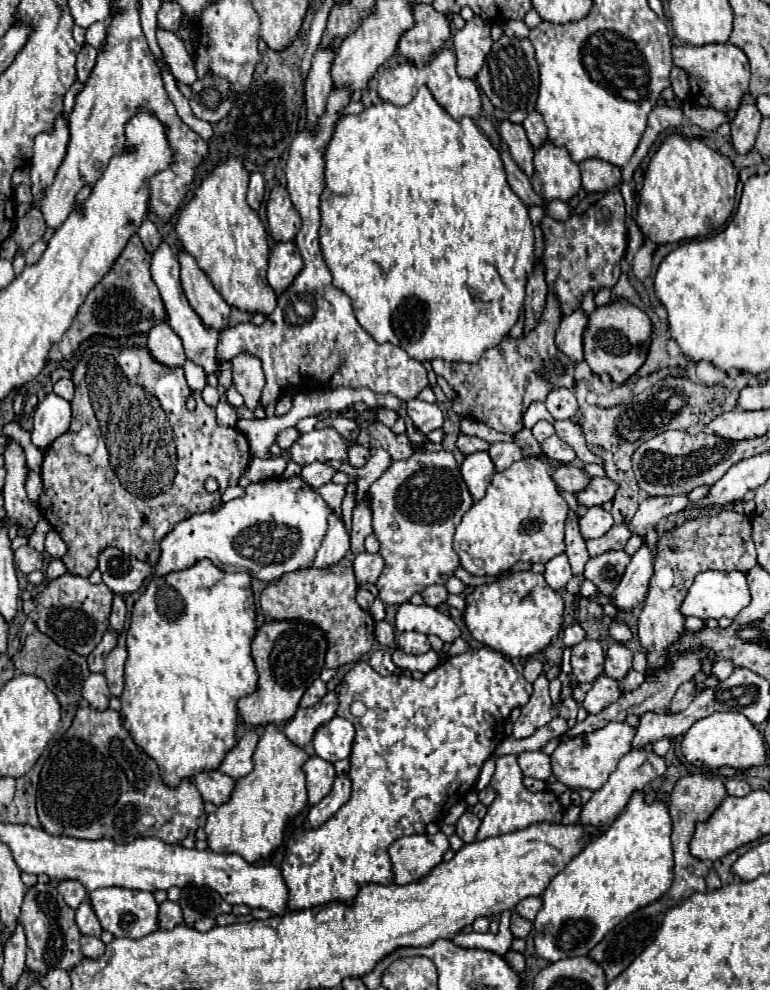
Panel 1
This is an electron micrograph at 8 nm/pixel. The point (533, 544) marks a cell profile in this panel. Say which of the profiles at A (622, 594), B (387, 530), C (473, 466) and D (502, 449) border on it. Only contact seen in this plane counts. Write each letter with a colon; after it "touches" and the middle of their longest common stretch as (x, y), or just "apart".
A: apart
B: touches (454, 534)
C: touches (486, 488)
D: touches (510, 464)

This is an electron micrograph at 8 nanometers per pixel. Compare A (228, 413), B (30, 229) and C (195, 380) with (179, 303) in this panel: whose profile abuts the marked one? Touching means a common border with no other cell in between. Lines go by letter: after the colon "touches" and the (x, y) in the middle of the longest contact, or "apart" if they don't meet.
A: apart
B: apart
C: touches (198, 365)

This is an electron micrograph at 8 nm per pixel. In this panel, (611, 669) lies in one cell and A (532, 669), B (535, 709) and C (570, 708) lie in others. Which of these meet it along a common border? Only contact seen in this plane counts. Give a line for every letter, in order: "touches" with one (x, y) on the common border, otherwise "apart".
A: apart
B: apart
C: apart

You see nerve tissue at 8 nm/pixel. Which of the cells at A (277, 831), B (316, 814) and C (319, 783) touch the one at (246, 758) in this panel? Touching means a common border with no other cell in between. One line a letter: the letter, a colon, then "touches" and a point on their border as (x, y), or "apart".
A: touches (252, 762)
B: apart
C: apart

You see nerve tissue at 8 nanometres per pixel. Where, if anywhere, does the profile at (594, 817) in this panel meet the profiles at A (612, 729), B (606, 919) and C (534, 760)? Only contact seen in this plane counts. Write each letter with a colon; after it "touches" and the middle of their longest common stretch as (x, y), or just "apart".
A: touches (614, 770)
B: touches (623, 809)
C: apart

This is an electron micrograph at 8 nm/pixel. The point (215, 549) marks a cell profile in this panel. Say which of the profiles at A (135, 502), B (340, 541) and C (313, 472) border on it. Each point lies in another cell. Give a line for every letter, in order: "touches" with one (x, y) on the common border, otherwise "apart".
A: touches (176, 524)
B: touches (322, 538)
C: touches (304, 482)

